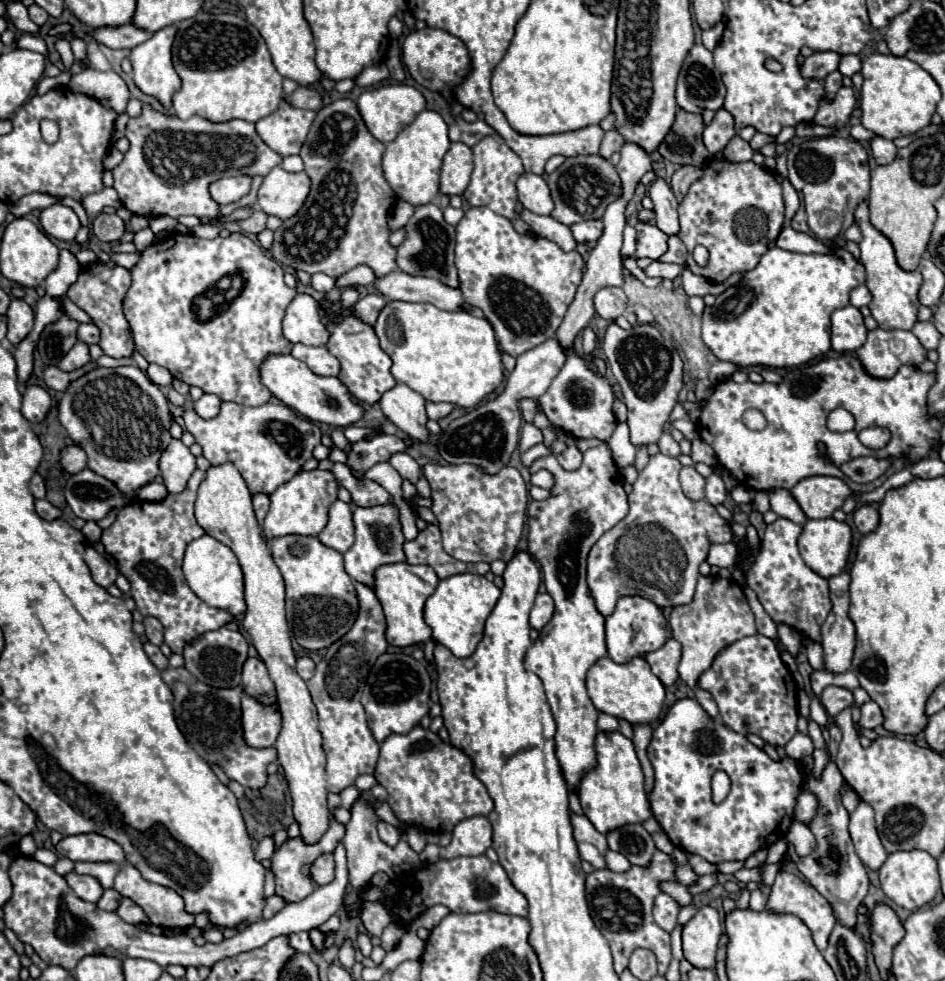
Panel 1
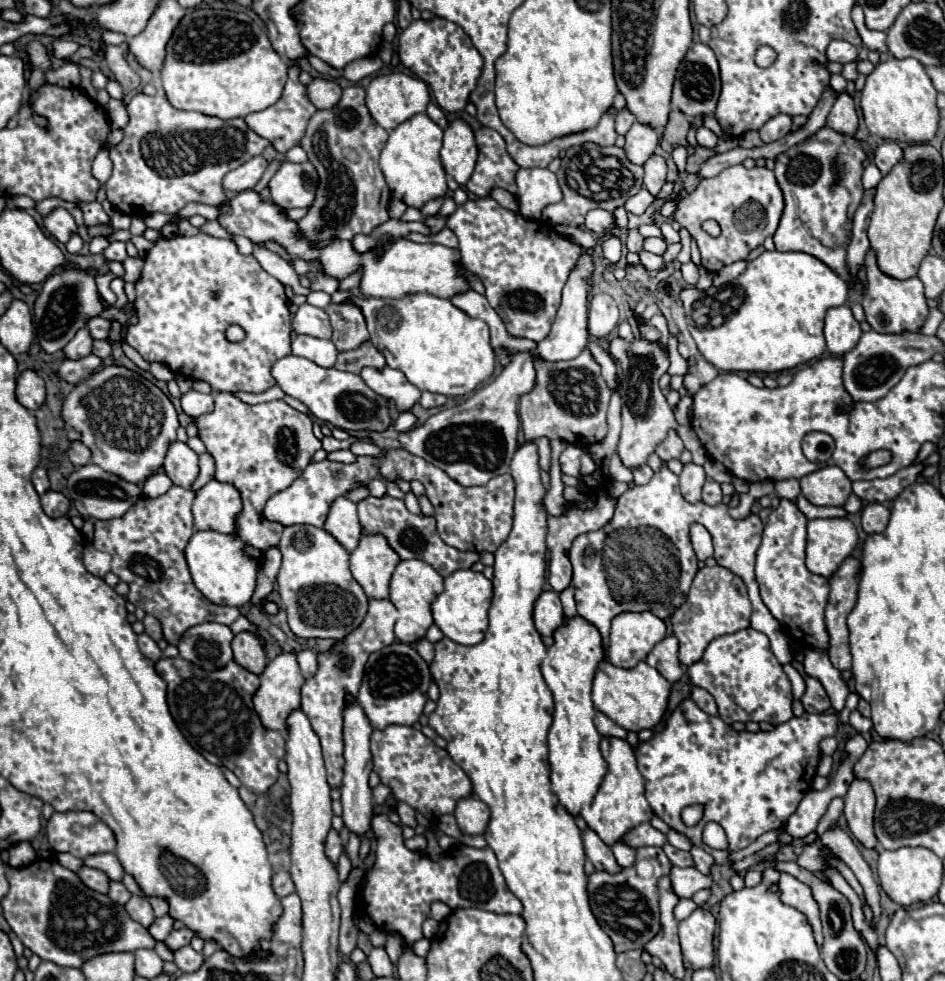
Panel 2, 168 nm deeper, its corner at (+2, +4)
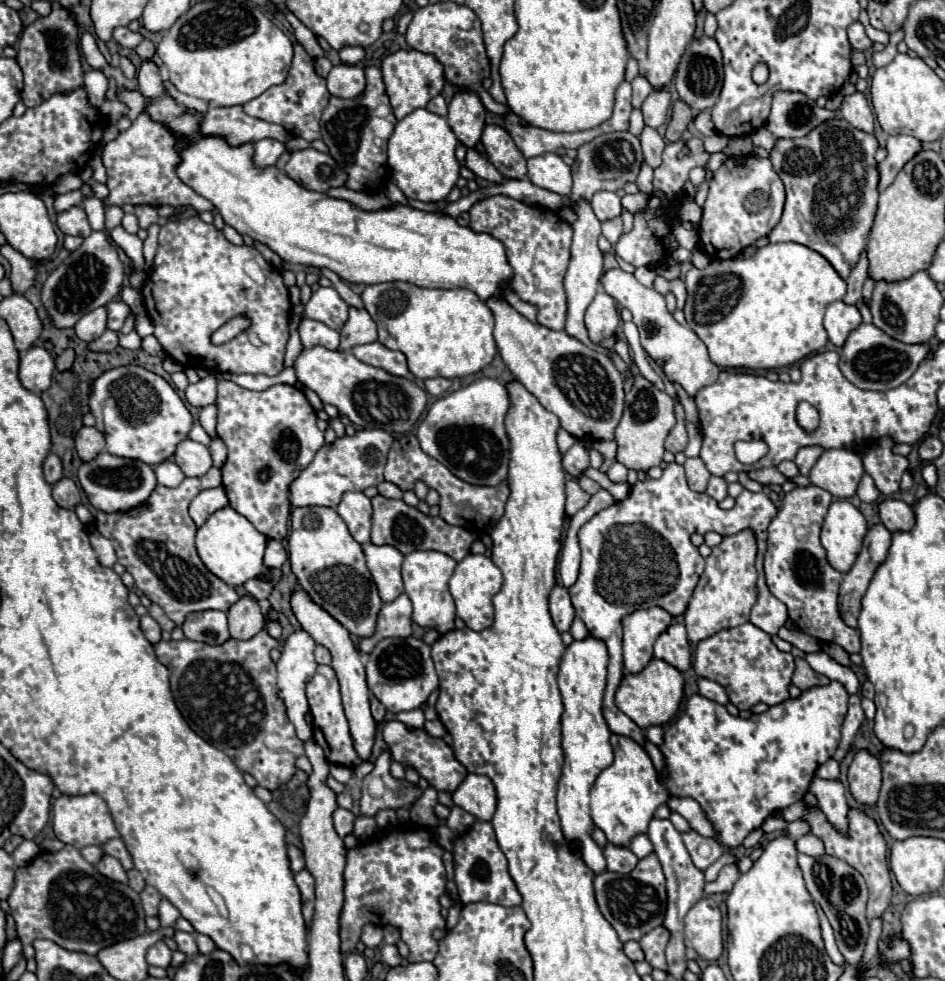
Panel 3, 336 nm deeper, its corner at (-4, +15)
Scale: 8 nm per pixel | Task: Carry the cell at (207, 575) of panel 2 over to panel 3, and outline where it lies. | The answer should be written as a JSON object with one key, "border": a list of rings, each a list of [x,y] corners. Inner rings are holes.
{"border":[[[226,505],[216,513],[212,513],[210,519],[198,529],[196,549],[204,565],[216,577],[236,587],[236,585],[244,585],[248,579],[254,579],[264,569],[262,557],[266,549],[266,537],[260,531],[256,531],[256,527],[244,515],[240,515],[230,505]]]}

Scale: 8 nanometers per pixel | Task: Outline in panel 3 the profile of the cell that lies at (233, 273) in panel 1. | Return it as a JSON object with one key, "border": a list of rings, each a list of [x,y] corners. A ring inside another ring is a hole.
{"border":[[[186,217],[178,221],[170,221],[160,229],[158,251],[154,259],[152,273],[142,287],[142,297],[146,305],[146,313],[154,325],[154,337],[160,341],[162,349],[168,357],[178,361],[184,367],[202,367],[218,373],[262,373],[262,375],[278,375],[284,369],[284,353],[288,343],[288,319],[290,319],[290,297],[288,289],[282,283],[280,273],[264,261],[264,257],[254,247],[236,247],[226,241],[224,233],[214,225],[204,223],[198,217]],[[246,259],[258,263],[262,273],[266,275],[264,285],[258,285],[244,271]],[[236,315],[246,315],[250,319],[250,327],[242,331],[238,337],[224,345],[212,345],[210,335],[220,329],[226,321]]]}

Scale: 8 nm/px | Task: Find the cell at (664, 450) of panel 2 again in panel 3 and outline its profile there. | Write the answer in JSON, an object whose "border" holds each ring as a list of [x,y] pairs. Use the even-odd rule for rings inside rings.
{"border":[[[676,407],[674,413],[676,413],[676,425],[674,425],[674,429],[670,431],[670,435],[666,437],[666,449],[668,449],[670,453],[680,453],[680,451],[684,451],[684,447],[686,447],[686,443],[688,443],[686,427],[684,427],[686,419],[684,419],[684,409],[682,409],[682,407]]]}

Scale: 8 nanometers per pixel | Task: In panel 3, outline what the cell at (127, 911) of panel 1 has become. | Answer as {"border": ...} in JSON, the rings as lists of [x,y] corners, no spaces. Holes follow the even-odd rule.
{"border":[[[146,887],[142,893],[140,893],[140,899],[142,899],[142,907],[144,907],[144,913],[148,917],[156,917],[158,915],[158,903],[160,903],[160,893],[154,889],[154,887]]]}

